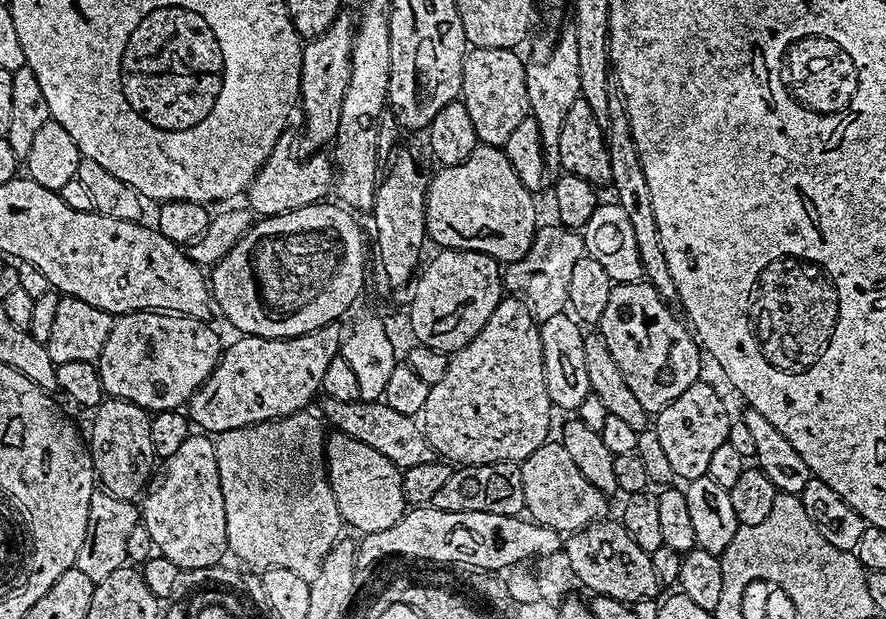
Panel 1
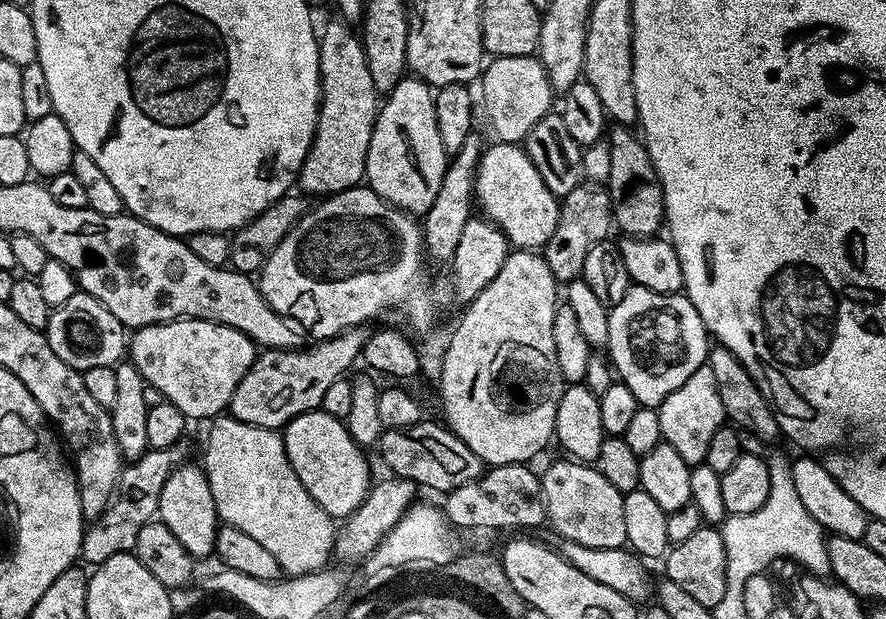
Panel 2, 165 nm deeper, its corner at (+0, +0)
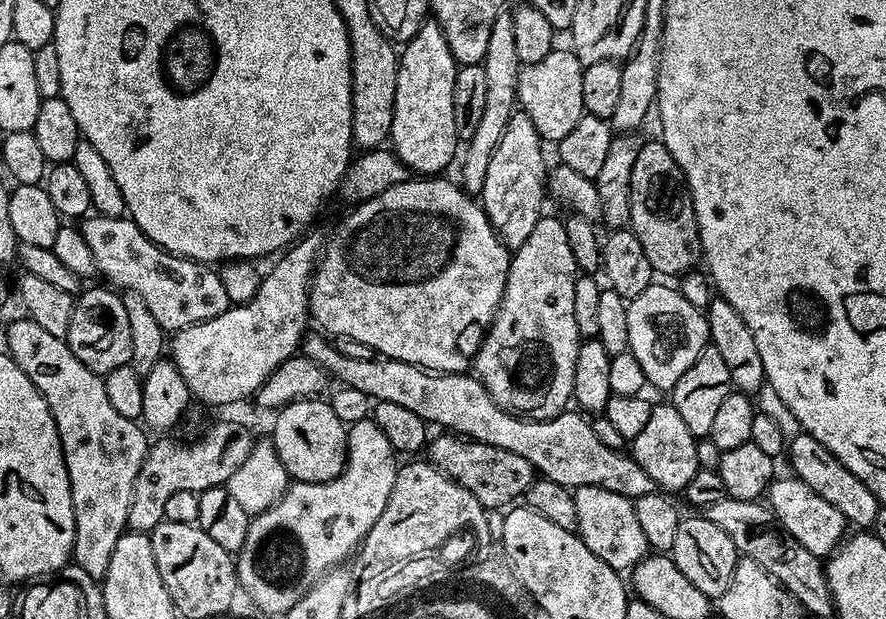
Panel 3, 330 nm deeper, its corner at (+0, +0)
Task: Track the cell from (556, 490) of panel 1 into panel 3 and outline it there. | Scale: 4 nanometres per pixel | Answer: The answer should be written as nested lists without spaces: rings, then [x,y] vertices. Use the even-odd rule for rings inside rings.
[[[582,486],[572,494],[576,532],[585,546],[602,562],[617,570],[631,570],[638,561],[649,555],[646,536],[638,527],[635,503],[622,494],[614,494],[598,486]]]

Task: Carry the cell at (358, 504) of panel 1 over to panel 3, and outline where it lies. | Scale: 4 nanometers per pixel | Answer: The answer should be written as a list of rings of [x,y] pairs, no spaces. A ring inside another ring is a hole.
[[[323,399],[296,400],[275,413],[276,425],[270,442],[276,447],[282,466],[293,481],[325,484],[340,476],[348,461],[348,428],[334,414],[331,403]]]

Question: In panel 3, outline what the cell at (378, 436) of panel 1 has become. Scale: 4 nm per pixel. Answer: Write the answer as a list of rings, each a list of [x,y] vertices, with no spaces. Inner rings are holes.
[[[440,434],[427,445],[426,456],[440,472],[445,472],[455,484],[461,484],[474,494],[486,510],[507,509],[525,495],[534,481],[534,470],[526,458],[510,450],[498,450],[498,446],[486,446],[477,440],[469,440],[459,434]],[[428,452],[428,453],[427,453]],[[512,500],[512,501],[511,501]]]

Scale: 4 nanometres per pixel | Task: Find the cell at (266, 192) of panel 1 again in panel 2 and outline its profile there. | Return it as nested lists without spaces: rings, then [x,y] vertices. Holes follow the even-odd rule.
[[[340,18],[330,21],[322,28],[320,121],[316,126],[312,149],[308,152],[298,177],[299,187],[304,187],[303,191],[309,197],[327,198],[344,192],[347,188],[357,187],[365,179],[370,140],[374,134],[376,117],[382,107],[382,96],[375,88],[365,43],[352,28],[355,27],[351,23]]]

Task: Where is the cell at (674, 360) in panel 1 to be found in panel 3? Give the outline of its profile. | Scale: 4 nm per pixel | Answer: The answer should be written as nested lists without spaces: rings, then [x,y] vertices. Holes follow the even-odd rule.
[[[653,282],[649,288],[642,290],[632,300],[627,301],[628,317],[626,326],[628,327],[628,351],[634,354],[638,366],[642,366],[642,374],[649,385],[656,388],[670,390],[694,366],[698,354],[702,354],[704,348],[709,347],[708,339],[708,318],[701,309],[695,308],[686,300],[680,290],[675,287],[667,288],[664,282]]]

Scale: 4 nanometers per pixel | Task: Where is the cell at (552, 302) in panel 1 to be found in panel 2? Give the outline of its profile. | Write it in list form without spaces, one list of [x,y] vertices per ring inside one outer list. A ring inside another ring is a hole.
[[[581,182],[570,194],[560,200],[559,224],[548,243],[542,249],[544,261],[550,266],[557,281],[567,282],[581,279],[586,266],[586,254],[594,250],[603,240],[609,239],[614,228],[612,197],[600,182]]]

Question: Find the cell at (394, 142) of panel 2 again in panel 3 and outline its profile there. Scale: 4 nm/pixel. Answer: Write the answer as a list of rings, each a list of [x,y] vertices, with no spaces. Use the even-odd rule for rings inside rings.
[[[428,18],[421,25],[412,40],[403,45],[396,66],[396,93],[390,147],[408,168],[409,173],[432,178],[452,160],[456,152],[458,137],[454,120],[454,90],[458,65],[450,54],[450,46],[435,19]]]

